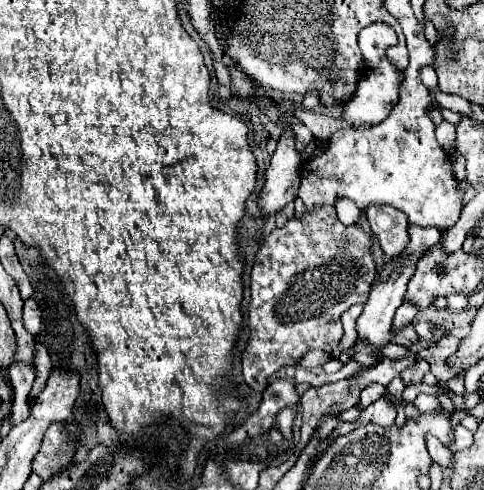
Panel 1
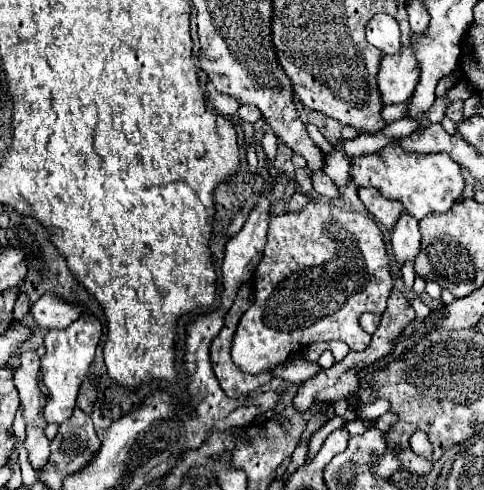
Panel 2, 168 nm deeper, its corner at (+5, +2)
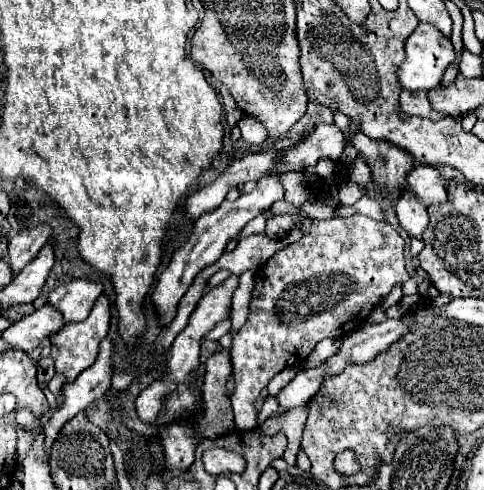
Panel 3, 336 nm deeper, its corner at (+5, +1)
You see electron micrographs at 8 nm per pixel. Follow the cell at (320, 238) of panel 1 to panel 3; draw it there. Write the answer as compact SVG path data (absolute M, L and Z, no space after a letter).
M352 214L348 218L330 220L308 218L304 224L300 224L300 228L310 228L310 232L302 236L300 242L276 252L260 270L262 276L256 276L248 320L232 340L230 354L236 378L232 408L234 424L238 430L256 428L258 412L254 408L254 402L280 370L308 358L308 354L320 340L346 336L350 332L350 326L354 330L362 320L366 320L366 316L370 316L370 312L382 302L382 298L392 290L394 284L406 282L410 278L404 266L404 240L388 222L378 222L362 214Z

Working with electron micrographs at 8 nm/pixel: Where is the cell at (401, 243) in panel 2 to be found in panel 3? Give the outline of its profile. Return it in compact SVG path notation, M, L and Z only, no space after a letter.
M404 190L400 196L398 196L398 202L396 202L396 214L398 214L398 220L400 220L400 226L410 234L410 236L416 236L420 238L424 228L428 226L428 208L410 192L410 190Z

